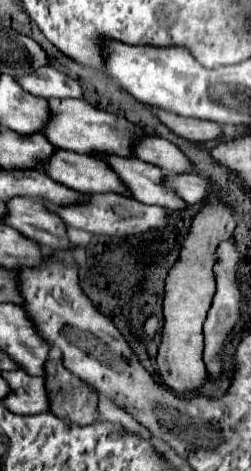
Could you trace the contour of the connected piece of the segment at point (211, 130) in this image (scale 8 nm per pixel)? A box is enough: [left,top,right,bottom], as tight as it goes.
[157,109,223,143]

